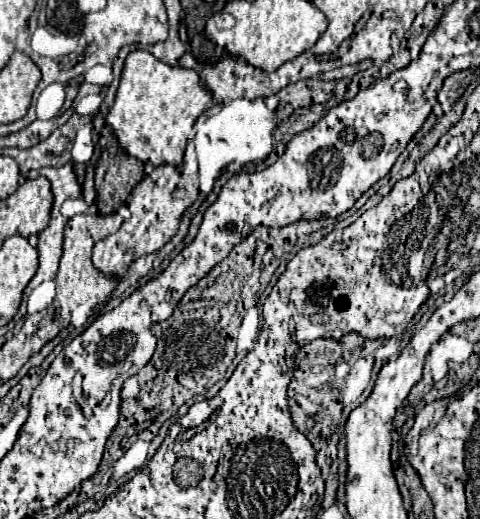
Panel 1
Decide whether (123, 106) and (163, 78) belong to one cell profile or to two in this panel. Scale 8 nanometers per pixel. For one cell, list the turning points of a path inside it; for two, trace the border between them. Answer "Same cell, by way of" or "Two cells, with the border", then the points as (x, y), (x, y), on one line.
Same cell, by way of (149, 101)

